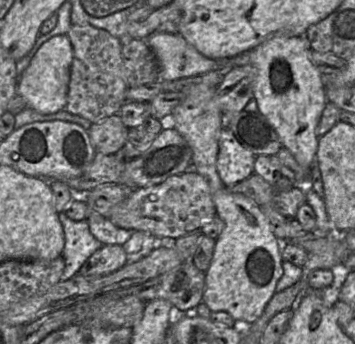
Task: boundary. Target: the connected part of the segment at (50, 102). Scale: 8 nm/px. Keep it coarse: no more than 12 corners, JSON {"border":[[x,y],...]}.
{"border":[[42,44],[17,94],[43,115],[65,110],[73,47]]}

